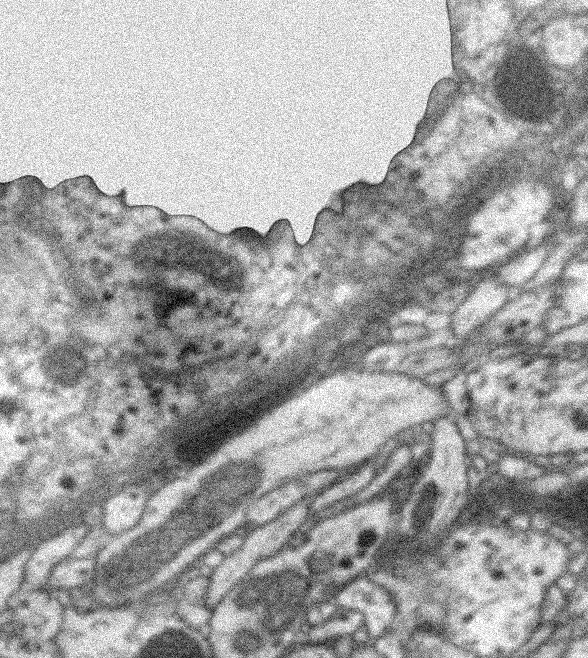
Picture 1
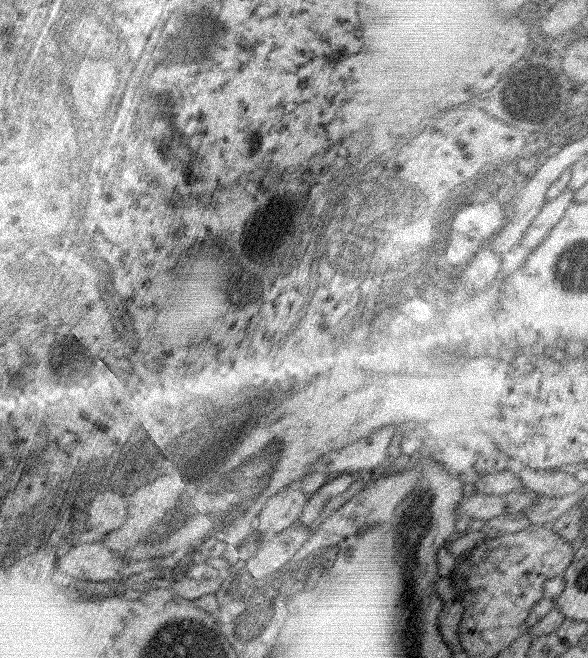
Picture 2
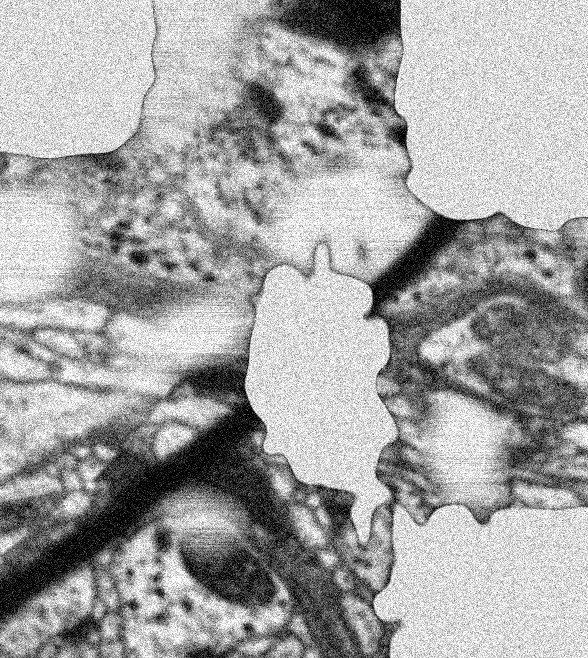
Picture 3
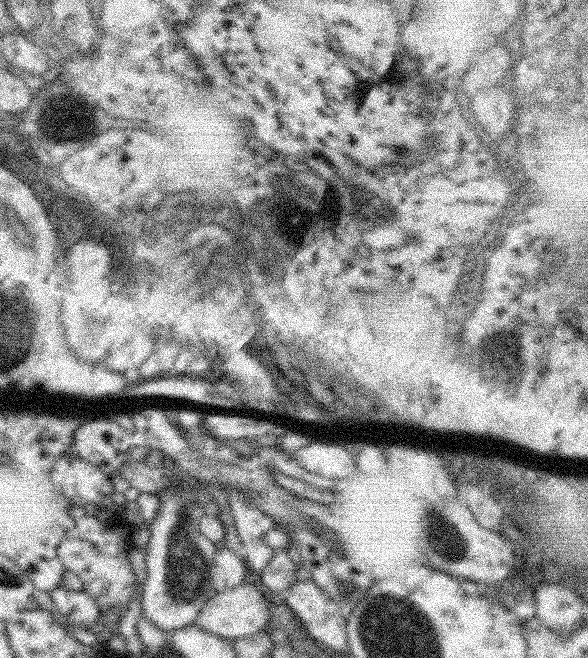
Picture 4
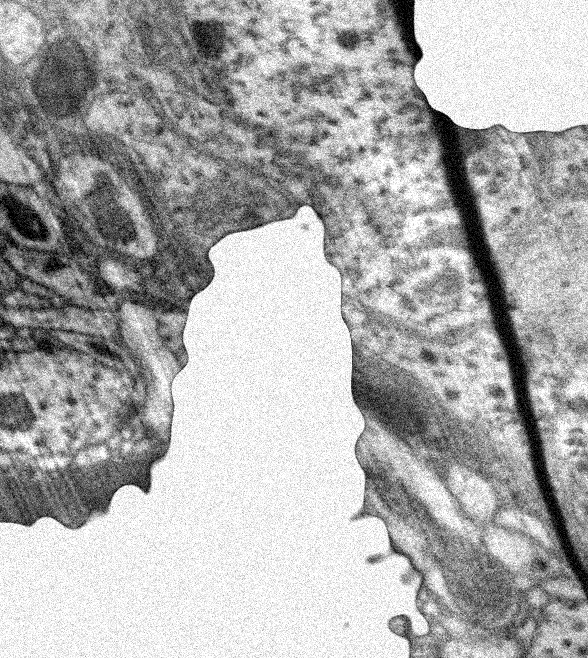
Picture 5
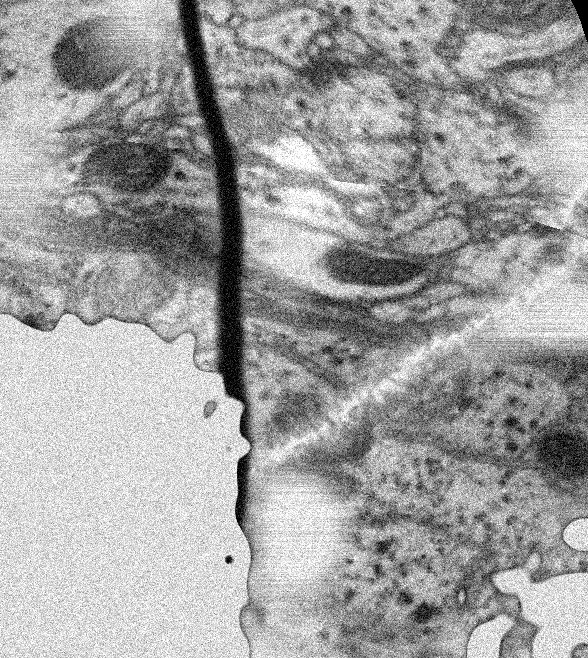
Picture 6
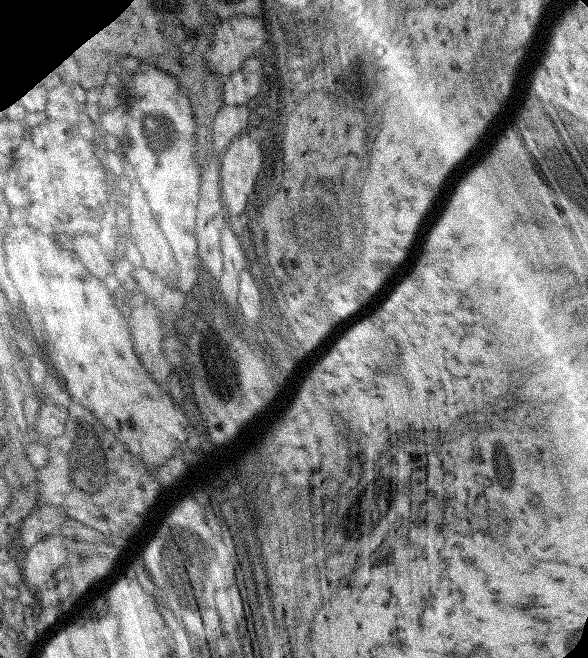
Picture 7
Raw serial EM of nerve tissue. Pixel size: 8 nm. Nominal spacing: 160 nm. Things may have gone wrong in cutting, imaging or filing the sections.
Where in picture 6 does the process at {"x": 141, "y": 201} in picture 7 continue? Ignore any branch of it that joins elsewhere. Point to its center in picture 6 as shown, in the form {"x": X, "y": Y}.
{"x": 447, "y": 233}

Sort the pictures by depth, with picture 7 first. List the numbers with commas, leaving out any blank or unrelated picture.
7, 6, 4, 2, 1, 5, 3

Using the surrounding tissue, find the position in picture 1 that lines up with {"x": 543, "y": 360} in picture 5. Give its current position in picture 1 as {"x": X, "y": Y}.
{"x": 21, "y": 358}

